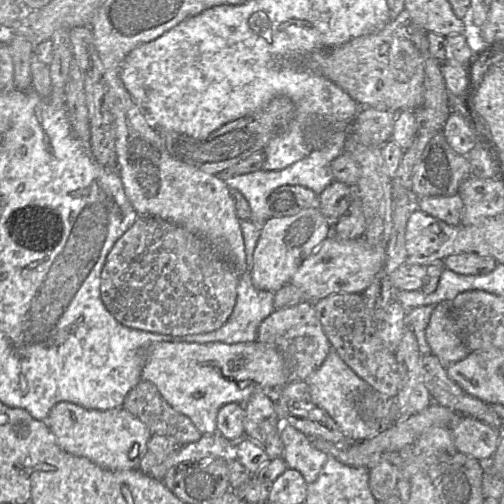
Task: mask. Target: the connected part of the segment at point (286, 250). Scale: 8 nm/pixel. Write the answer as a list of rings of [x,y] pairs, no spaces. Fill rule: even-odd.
[[[318,206],[293,216],[269,218],[260,227],[250,269],[251,280],[255,288],[273,293],[290,282],[301,263],[331,234],[331,226]]]

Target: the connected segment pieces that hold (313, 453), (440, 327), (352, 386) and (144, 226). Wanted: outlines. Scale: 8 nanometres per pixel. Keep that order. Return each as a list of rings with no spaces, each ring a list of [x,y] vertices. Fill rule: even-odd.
[[[282,424],[279,436],[287,467],[297,470],[307,484],[314,482],[329,456],[319,451],[311,438],[289,424]]]
[[[446,302],[434,306],[425,330],[425,336],[431,354],[436,356],[443,366],[462,360],[469,353],[460,338]]]
[[[331,347],[323,363],[305,379],[310,391],[309,402],[323,409],[336,423],[346,439],[364,441],[376,436],[377,429],[370,429],[358,414],[357,402],[371,387],[347,366]]]
[[[138,215],[106,258],[100,293],[106,309],[120,324],[182,337],[211,332],[227,321],[239,279],[231,262],[204,238],[173,222]]]

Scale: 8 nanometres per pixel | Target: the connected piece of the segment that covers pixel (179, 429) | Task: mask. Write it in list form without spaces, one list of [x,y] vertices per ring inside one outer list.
[[[141,379],[122,406],[140,419],[152,435],[168,437],[180,446],[196,442],[202,436],[192,421],[174,410],[149,381]]]

